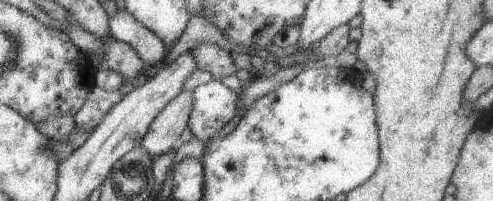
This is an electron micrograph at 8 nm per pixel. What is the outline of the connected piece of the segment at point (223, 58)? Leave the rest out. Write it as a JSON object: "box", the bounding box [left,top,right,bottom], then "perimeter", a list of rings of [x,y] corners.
{"box":[192,42,238,79],"perimeter":[[[202,42],[197,44],[192,51],[199,69],[208,71],[213,79],[230,77],[230,75],[236,75],[238,71],[230,52],[219,45]]]}

